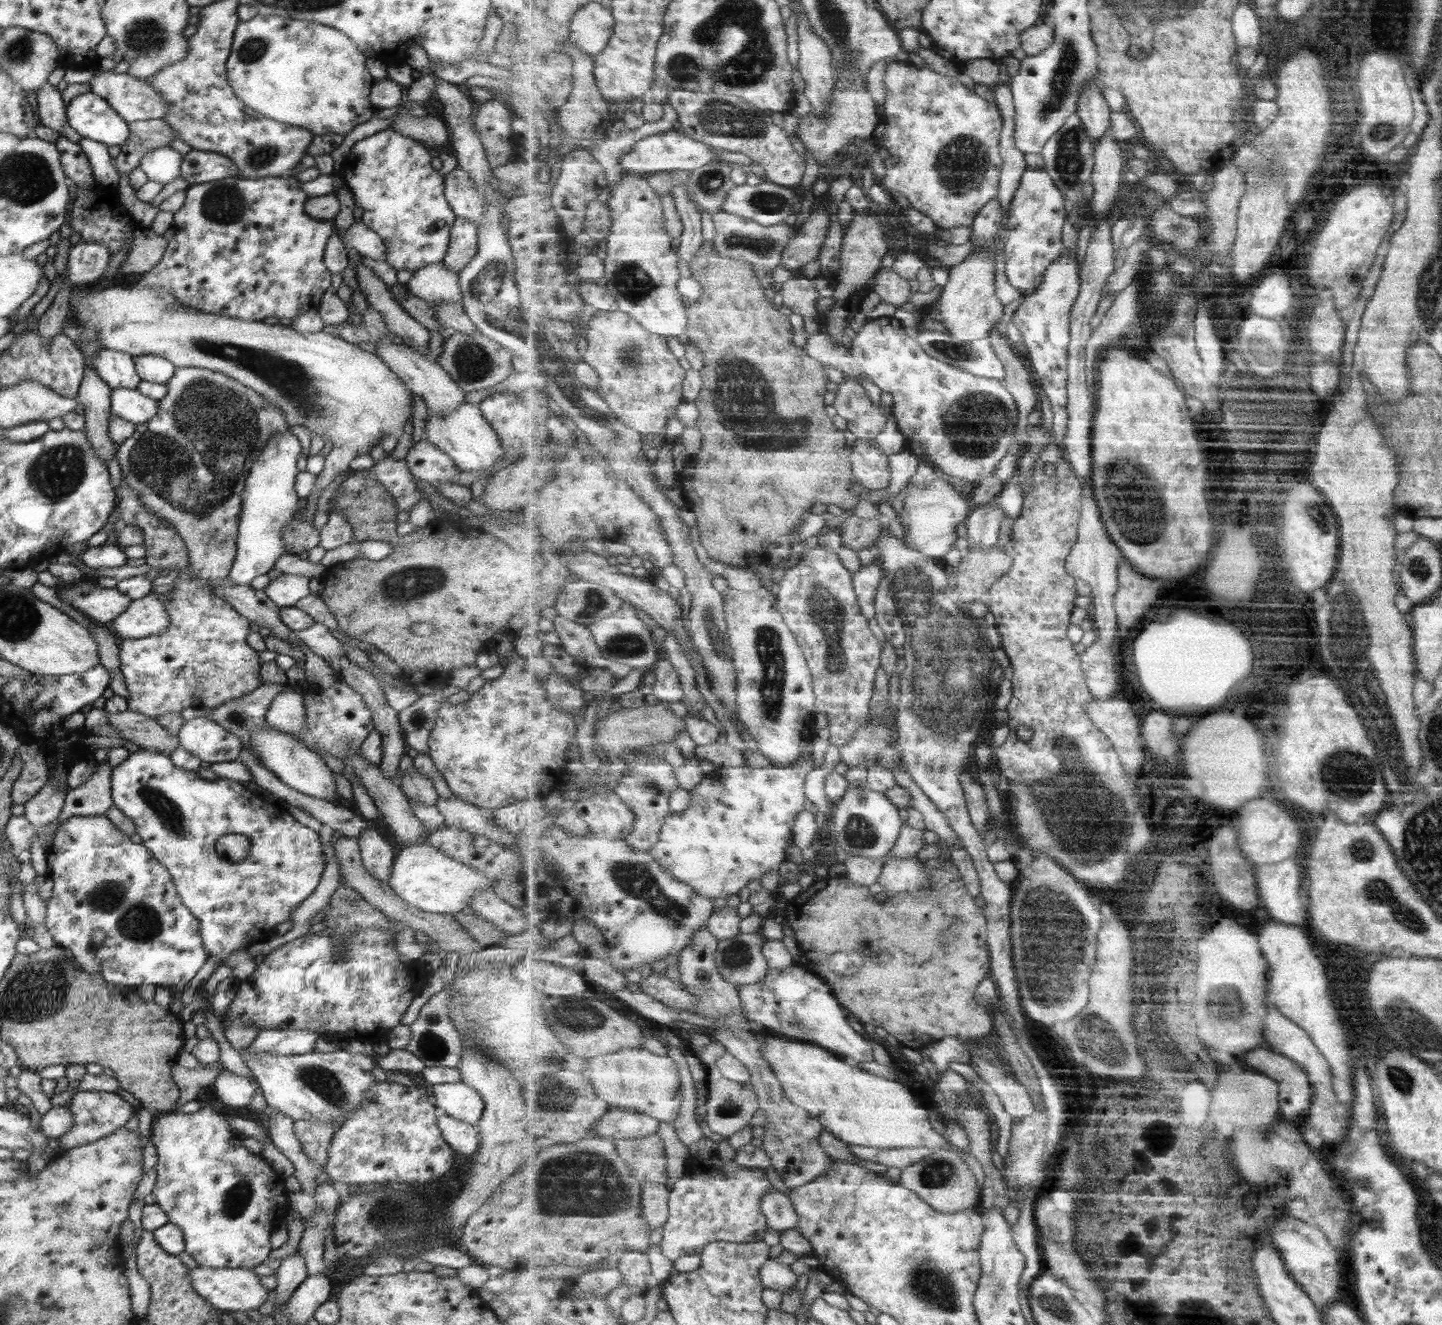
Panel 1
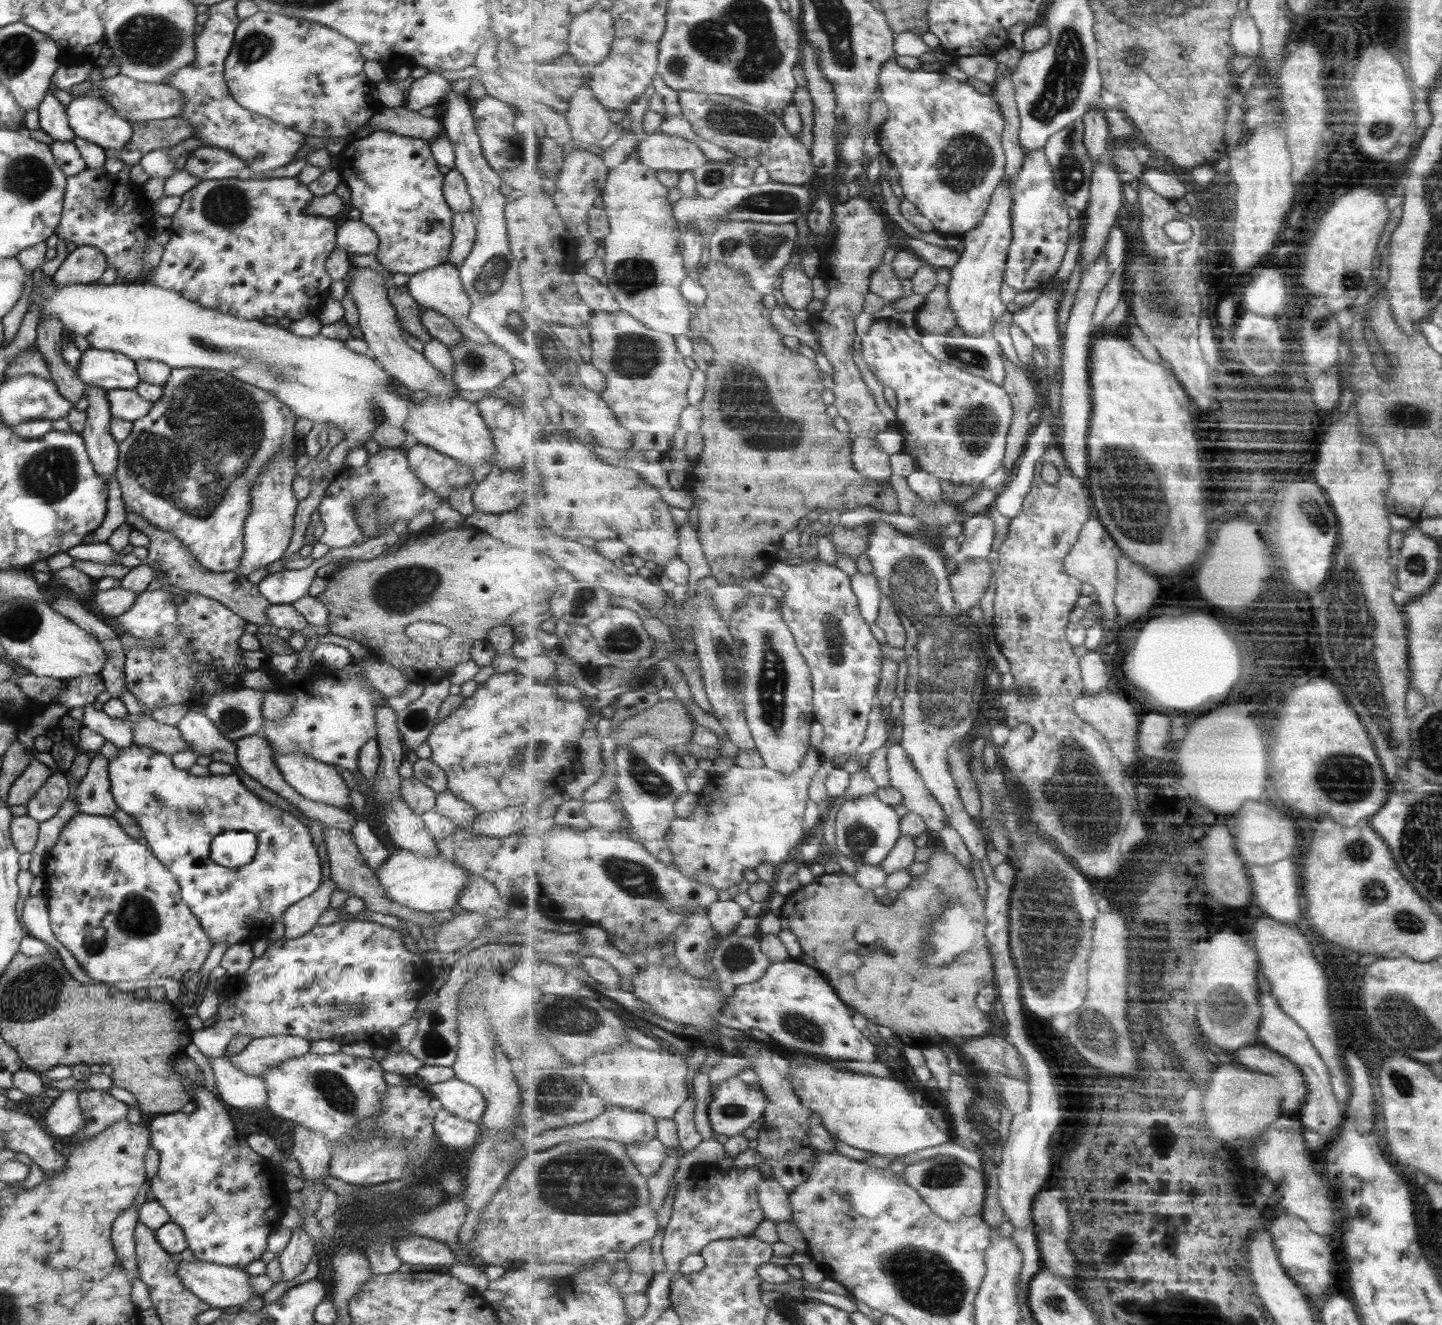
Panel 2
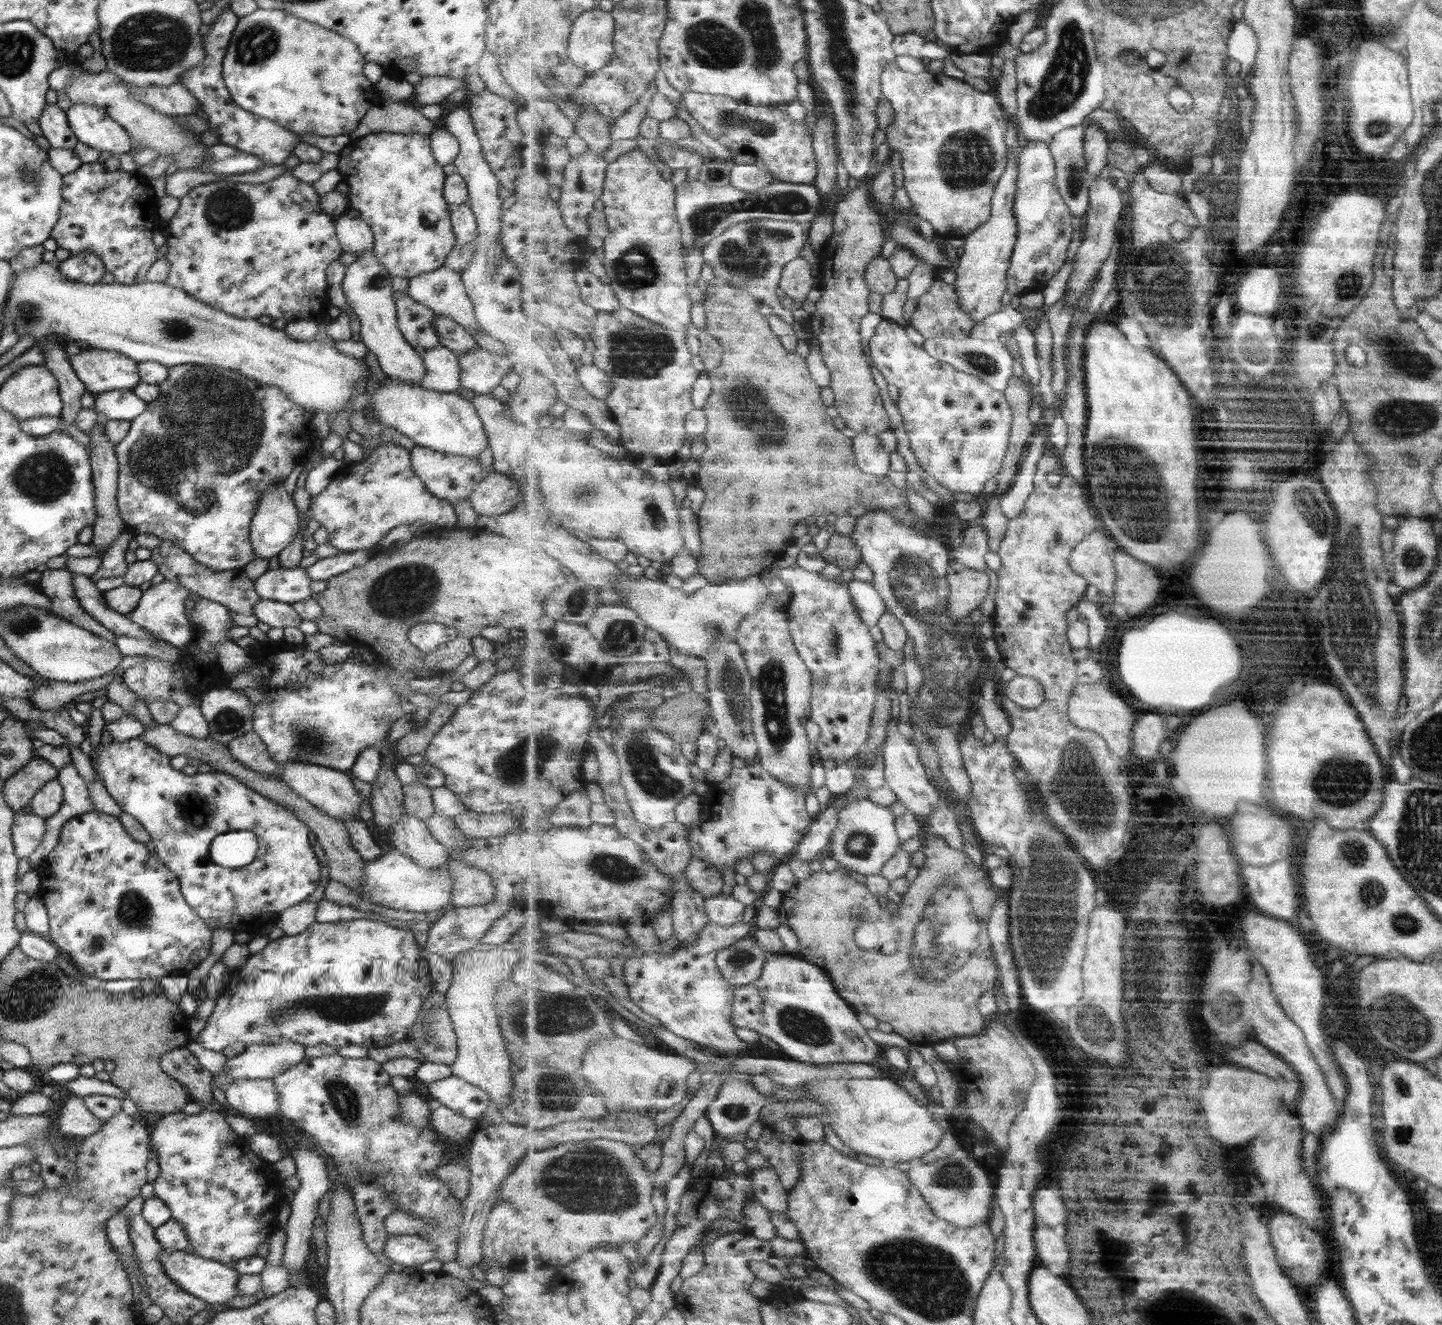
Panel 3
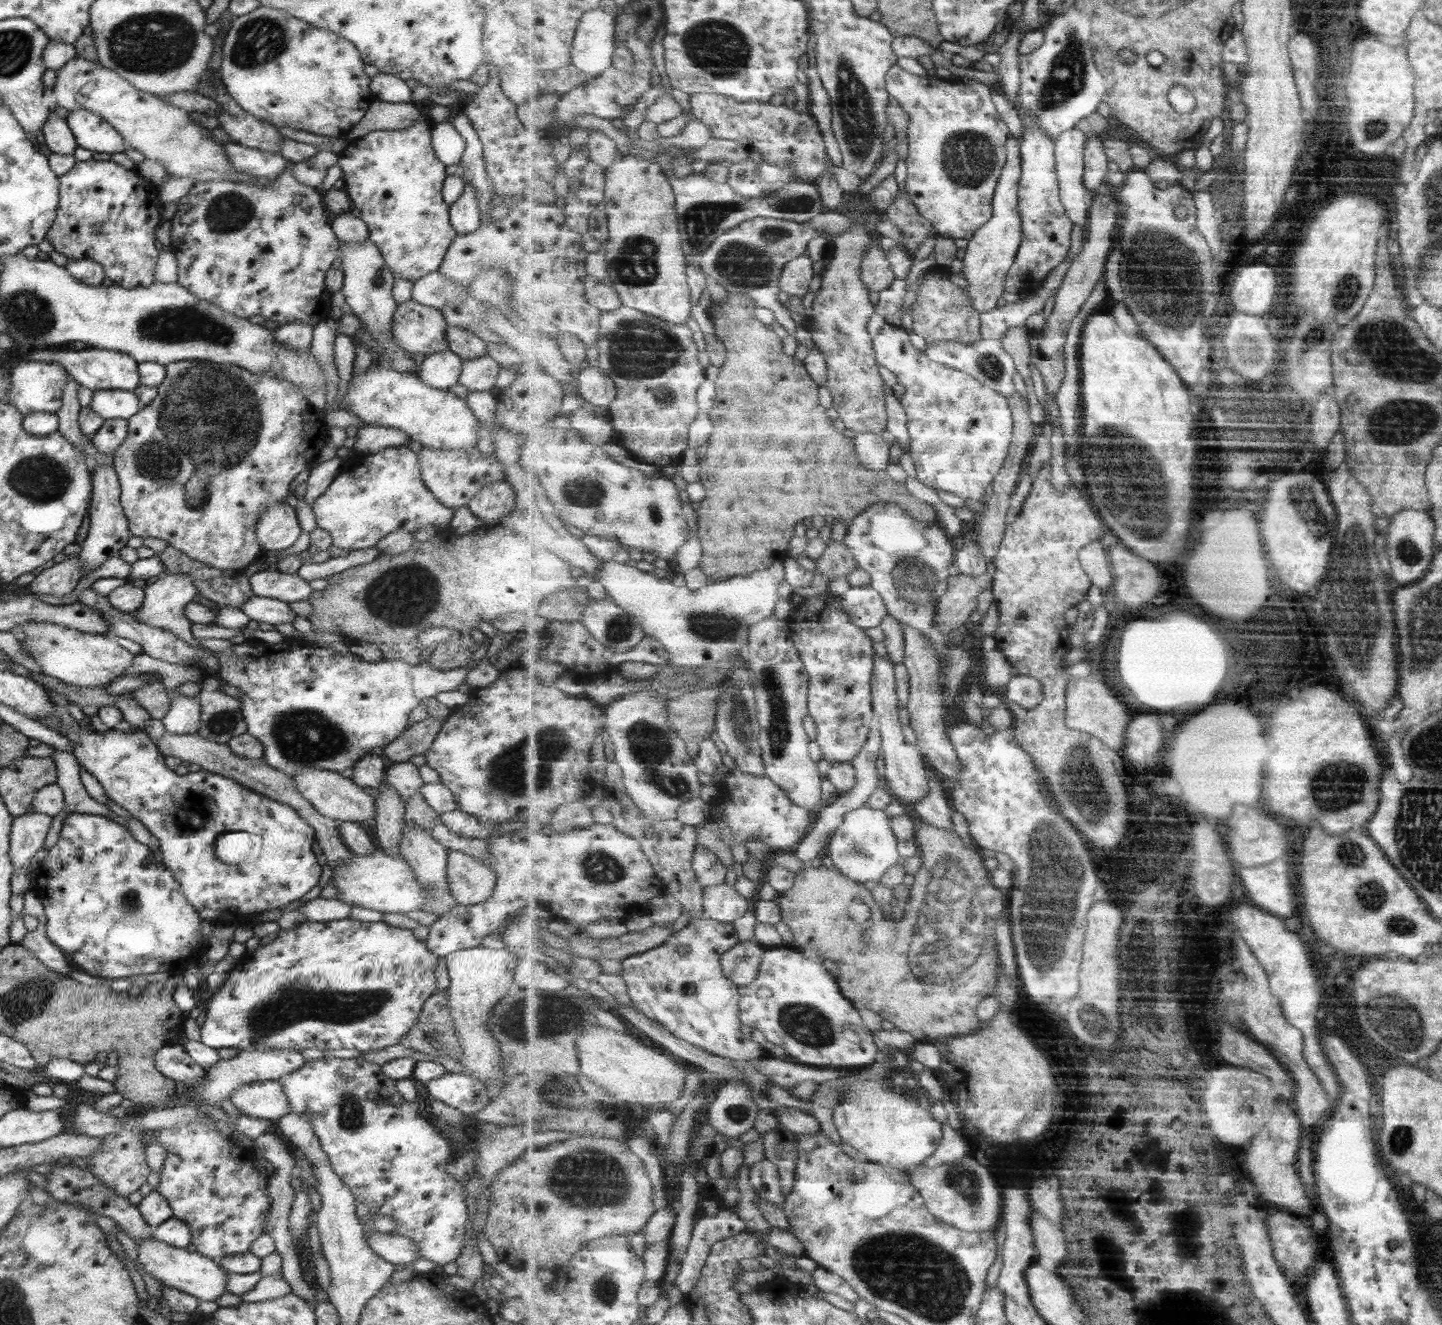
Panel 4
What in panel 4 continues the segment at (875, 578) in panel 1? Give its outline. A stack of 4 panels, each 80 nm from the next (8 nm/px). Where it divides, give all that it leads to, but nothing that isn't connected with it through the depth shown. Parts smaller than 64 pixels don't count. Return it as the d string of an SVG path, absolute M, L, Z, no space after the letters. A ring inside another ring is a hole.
M870 585L851 586L842 594L842 604L852 622L863 629L880 627L888 615L884 598Z

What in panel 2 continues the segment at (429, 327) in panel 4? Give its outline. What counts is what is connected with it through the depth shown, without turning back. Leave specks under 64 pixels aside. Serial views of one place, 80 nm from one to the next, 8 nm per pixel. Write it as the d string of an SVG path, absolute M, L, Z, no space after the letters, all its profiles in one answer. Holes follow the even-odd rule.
M391 286L387 289L387 296L395 312L395 319L405 332L425 344L431 340L430 334L420 321L420 305L418 305L404 286Z

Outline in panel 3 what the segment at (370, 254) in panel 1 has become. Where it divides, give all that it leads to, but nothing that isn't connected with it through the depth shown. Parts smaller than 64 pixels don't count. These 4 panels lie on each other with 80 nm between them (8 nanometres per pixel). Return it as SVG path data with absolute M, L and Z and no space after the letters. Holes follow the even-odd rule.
M344 214L334 223L334 233L342 252L357 252L368 249L373 244L370 228L358 218Z

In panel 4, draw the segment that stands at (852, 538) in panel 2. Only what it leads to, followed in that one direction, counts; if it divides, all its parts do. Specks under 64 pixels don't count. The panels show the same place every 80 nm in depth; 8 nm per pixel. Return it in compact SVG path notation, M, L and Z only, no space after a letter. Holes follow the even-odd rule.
M830 541L820 559L816 561L815 572L835 580L839 576L847 577L858 568L858 562L851 549L842 541Z

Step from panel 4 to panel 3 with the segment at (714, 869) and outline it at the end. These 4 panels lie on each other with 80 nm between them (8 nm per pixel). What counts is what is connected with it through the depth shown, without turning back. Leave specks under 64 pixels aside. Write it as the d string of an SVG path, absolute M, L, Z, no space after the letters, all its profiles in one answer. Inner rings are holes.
M701 857L690 860L686 877L689 886L695 887L695 890L705 900L721 894L721 888L724 886L723 875L713 865L708 865L708 862Z

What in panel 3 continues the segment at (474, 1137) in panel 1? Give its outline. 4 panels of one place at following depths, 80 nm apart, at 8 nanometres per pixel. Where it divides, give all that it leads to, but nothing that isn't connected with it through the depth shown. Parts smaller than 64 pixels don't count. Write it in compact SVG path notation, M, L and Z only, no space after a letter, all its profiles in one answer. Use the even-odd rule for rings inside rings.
M437 1106L430 1110L429 1128L442 1139L470 1140L476 1131L475 1120L459 1116L454 1110L445 1106Z

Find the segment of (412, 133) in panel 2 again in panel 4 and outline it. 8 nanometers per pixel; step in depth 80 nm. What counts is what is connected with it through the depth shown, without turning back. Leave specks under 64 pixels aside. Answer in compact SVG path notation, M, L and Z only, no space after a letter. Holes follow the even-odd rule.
M375 100L372 103L369 103L365 114L356 124L356 127L351 127L345 132L344 136L346 139L353 141L374 130L401 130L408 127L415 119L418 119L418 116L420 115L419 112L420 107L411 102L391 104L390 102Z

